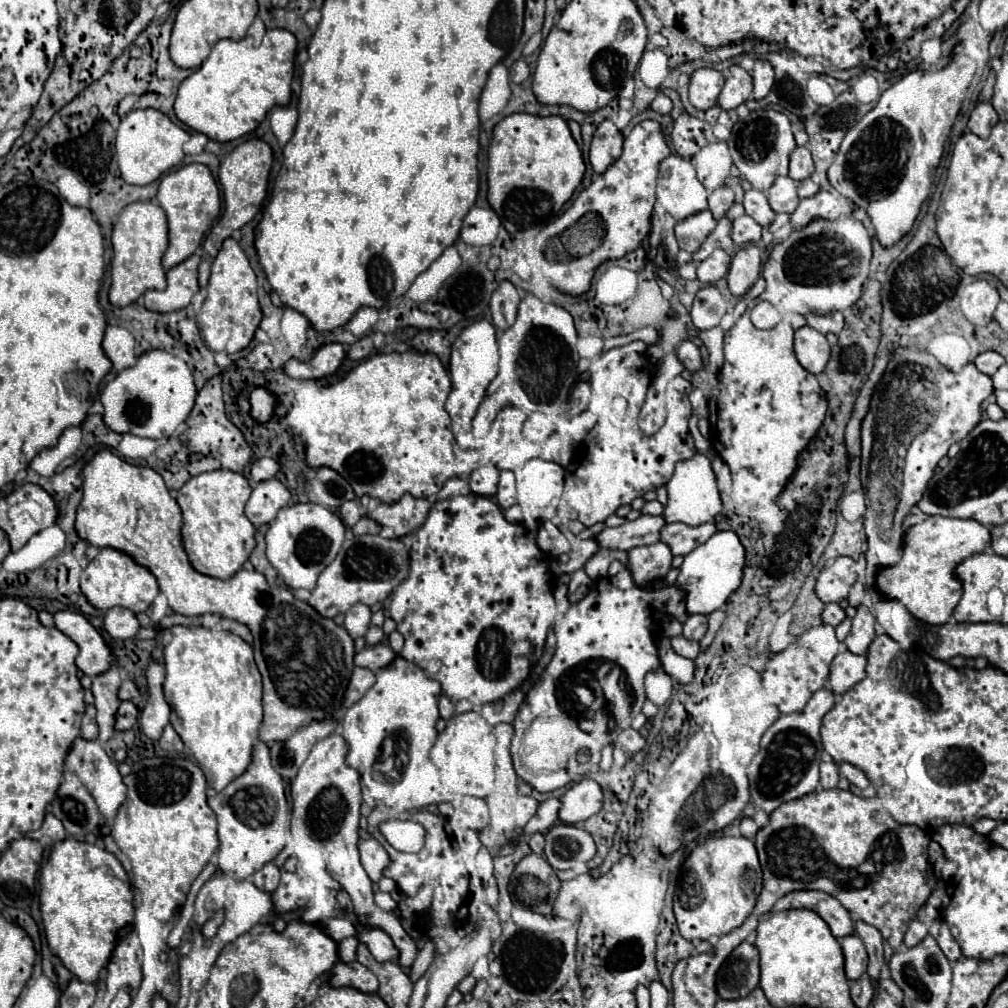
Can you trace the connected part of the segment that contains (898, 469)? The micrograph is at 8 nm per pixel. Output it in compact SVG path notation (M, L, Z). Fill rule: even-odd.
M899 347L871 397L871 407L861 421L861 483L867 499L867 513L863 515L867 533L867 565L869 571L877 571L883 565L895 565L901 557L904 538L902 522L910 514L911 508L921 499L927 489L929 479L941 457L947 455L949 447L961 441L981 419L979 407L985 397L993 393L993 381L989 375L981 373L975 363L967 363L961 371L953 373L943 367L929 351L903 349Z

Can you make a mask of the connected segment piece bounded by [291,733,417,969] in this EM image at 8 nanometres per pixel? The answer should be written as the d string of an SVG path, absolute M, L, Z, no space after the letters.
M337 733L317 741L301 765L297 777L291 783L291 797L293 797L293 817L291 817L291 833L295 839L315 839L323 841L325 849L325 861L327 861L327 871L335 881L341 883L341 887L351 895L355 915L359 917L359 923L363 927L377 927L385 931L391 939L393 945L399 951L397 963L403 969L409 969L415 955L417 955L417 941L411 939L395 913L383 911L375 905L373 901L373 885L369 875L365 873L361 861L359 861L359 851L357 851L357 841L359 841L359 817L361 817L361 779L353 767L345 763L345 755L349 751L349 745L345 739Z

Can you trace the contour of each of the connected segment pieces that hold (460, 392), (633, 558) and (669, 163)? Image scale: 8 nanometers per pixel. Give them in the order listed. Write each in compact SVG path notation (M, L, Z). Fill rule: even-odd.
M479 319L467 325L461 331L461 335L455 339L449 361L449 375L453 389L447 397L445 409L451 415L455 433L471 429L471 419L485 397L485 389L491 383L491 379L497 375L497 363L499 363L499 349L497 349L497 329L493 327L493 323L489 323L487 319Z
M661 541L645 547L633 547L631 551L627 551L627 555L627 567L639 587L649 587L657 583L671 569L673 555L669 547Z
M669 155L659 165L657 201L677 221L707 209L707 189L695 177L695 167L681 155Z

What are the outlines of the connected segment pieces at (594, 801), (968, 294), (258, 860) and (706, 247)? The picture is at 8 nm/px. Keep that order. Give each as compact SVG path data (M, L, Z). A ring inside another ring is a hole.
M581 779L573 783L561 797L559 821L567 825L577 825L587 821L603 807L601 787L593 779Z
M977 279L965 287L959 307L973 325L983 327L993 319L999 299L999 291L989 281Z
M261 741L253 745L253 757L243 775L233 779L221 793L209 799L219 823L219 853L217 867L231 879L241 881L273 861L285 847L285 833L289 831L291 807L287 801L285 779L273 771L269 747Z
M721 217L717 221L717 227L707 235L705 243L701 243L701 247L693 253L693 261L703 261L707 259L715 249L733 249L733 241L731 241L731 221L727 217Z

